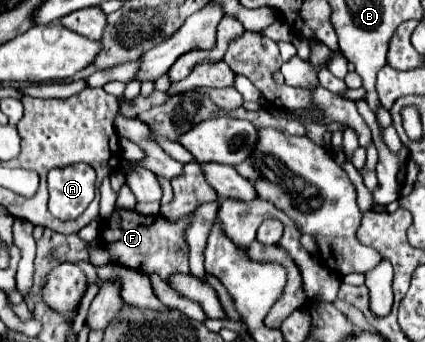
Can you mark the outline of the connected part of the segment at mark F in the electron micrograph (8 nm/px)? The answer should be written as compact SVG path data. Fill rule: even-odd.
M115 209L107 219L101 221L101 227L99 227L99 241L101 241L101 247L109 251L111 261L113 261L115 265L141 271L143 275L153 275L153 273L157 273L157 275L169 285L169 277L171 277L171 275L175 275L175 273L189 275L189 273L191 273L191 271L189 271L189 247L187 247L187 241L185 241L185 231L187 231L189 225L191 225L191 217L189 217L189 215L171 221L171 219L161 217L161 215L139 215L137 211Z

